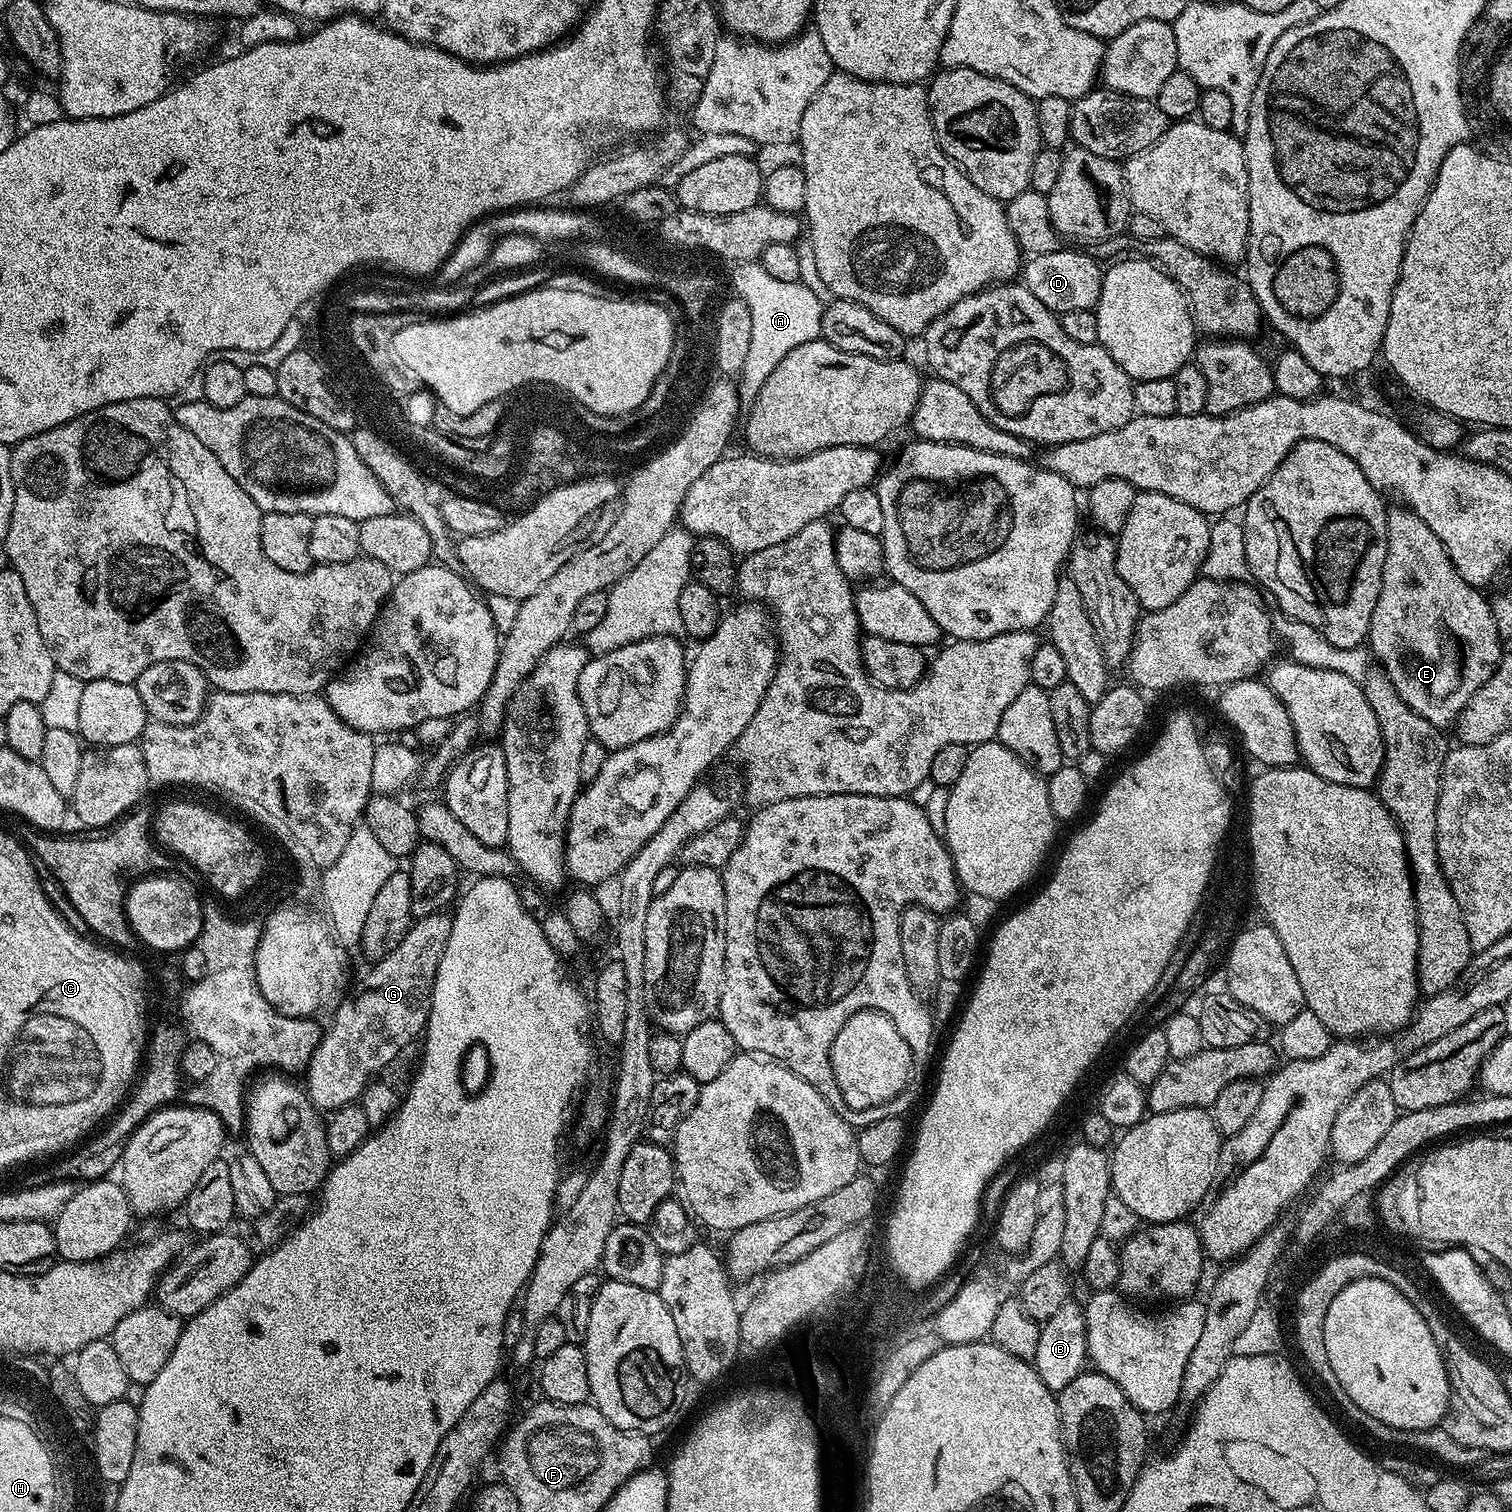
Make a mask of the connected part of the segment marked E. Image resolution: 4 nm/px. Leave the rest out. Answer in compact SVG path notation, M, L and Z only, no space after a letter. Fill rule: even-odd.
M1395 507L1388 508L1388 521L1386 522L1388 541L1386 542L1386 560L1382 562L1382 590L1378 594L1378 606L1374 606L1374 614L1370 618L1370 630L1366 644L1375 663L1383 668L1384 673L1390 678L1390 682L1394 682L1394 690L1398 690L1402 702L1406 702L1406 706L1410 706L1410 710L1414 710L1414 714L1420 714L1422 718L1426 718L1426 722L1430 722L1435 728L1444 730L1447 729L1447 724L1448 727L1455 725L1457 716L1468 704L1471 696L1493 676L1494 670L1504 656L1503 641L1497 628L1495 611L1486 596L1484 600L1485 593L1481 589L1473 588L1472 585L1467 584L1462 578L1462 574L1458 574L1458 570L1450 562L1442 542L1434 534L1434 530L1430 530L1430 526L1426 526L1426 522L1422 522L1422 518L1418 518L1408 508Z

